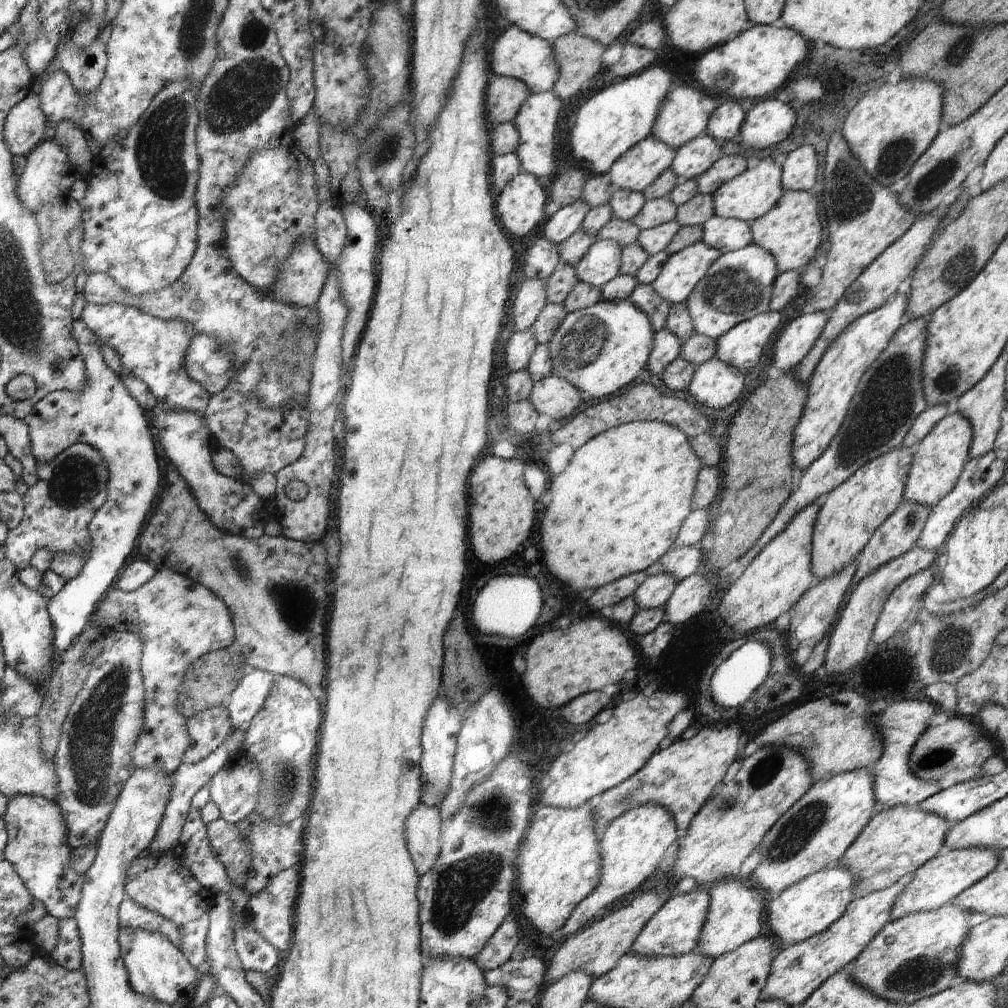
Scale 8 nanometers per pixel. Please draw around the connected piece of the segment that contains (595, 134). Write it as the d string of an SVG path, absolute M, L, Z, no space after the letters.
M654 64L632 76L615 80L590 96L576 112L576 124L571 131L572 156L581 168L596 174L606 174L632 145L650 136L664 98L673 89L674 82L666 70Z

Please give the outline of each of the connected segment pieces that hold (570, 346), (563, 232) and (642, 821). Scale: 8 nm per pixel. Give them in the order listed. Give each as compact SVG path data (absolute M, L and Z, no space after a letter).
M604 300L568 313L547 344L553 375L568 380L591 398L606 398L628 386L646 368L655 331L648 316L628 300Z
M576 200L572 206L564 206L544 224L544 238L552 244L560 245L568 236L581 230L584 218L590 211L590 204Z
M640 804L624 812L616 820L612 820L605 831L600 842L600 856L602 856L604 866L600 884L590 896L576 906L564 927L560 929L560 936L574 935L583 930L598 916L598 910L634 892L648 876L656 872L662 856L673 851L679 839L676 835L674 816L660 804Z

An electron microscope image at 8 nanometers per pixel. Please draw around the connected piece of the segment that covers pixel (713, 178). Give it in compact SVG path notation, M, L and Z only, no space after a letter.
M723 154L708 170L695 178L698 190L702 194L713 194L721 184L732 180L746 169L746 158Z

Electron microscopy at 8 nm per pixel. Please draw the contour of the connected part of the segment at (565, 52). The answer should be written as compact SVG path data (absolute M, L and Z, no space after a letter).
M570 33L554 40L552 48L554 48L556 64L558 64L558 80L556 80L551 91L561 101L572 98L580 92L584 88L584 82L588 82L604 66L601 58L605 46L596 40L592 40L592 38Z

